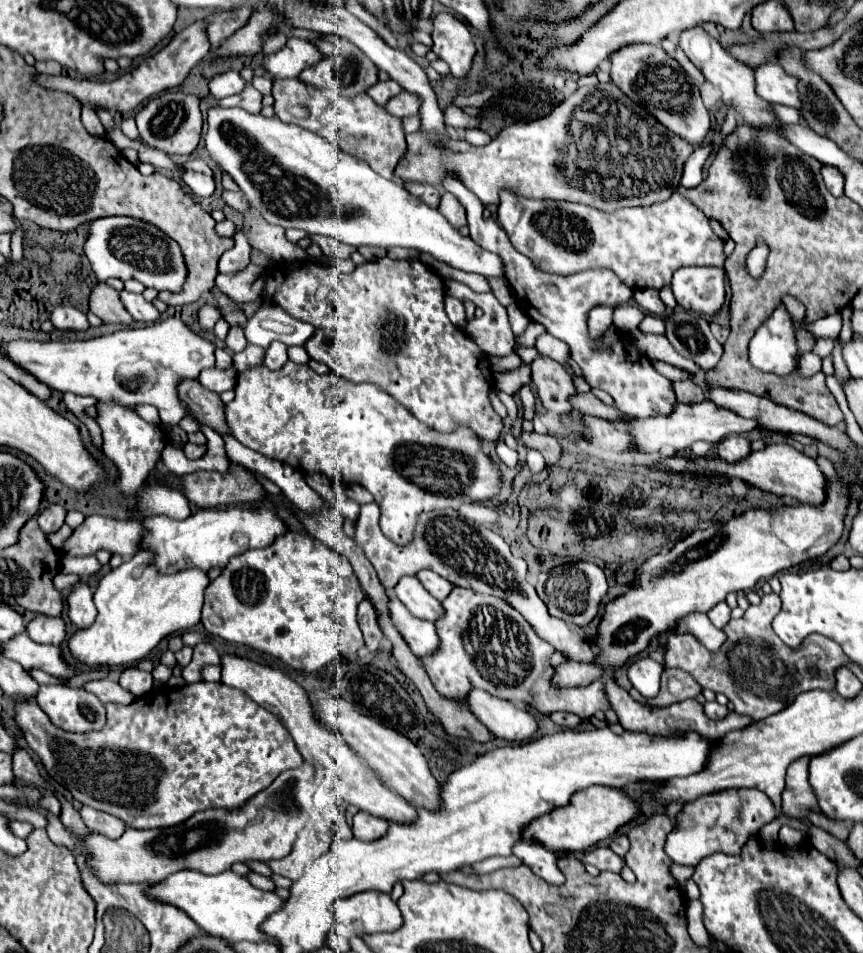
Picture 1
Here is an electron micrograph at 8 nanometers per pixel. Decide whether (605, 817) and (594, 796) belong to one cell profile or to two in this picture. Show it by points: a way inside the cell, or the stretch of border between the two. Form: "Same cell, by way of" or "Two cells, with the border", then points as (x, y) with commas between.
Same cell, by way of (597, 807)

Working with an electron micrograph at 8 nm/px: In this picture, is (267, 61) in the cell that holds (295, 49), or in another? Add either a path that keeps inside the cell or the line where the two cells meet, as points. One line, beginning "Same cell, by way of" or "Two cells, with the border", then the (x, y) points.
Same cell, by way of (294, 59)

